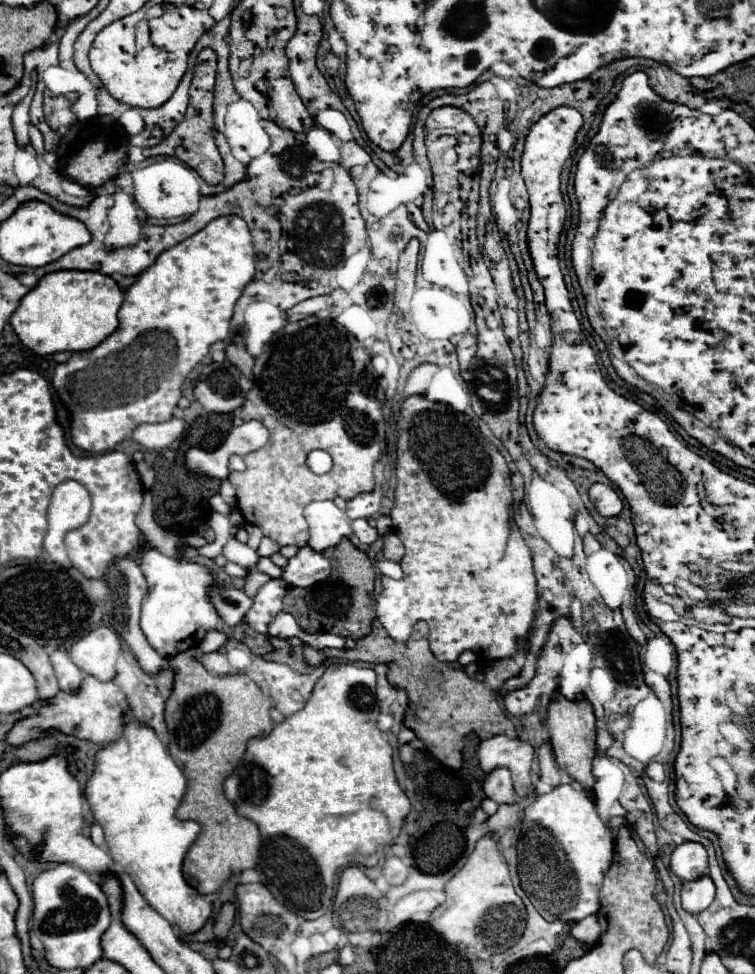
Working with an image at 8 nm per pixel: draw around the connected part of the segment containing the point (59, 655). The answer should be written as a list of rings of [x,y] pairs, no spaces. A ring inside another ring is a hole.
[[[56,650],[50,654],[50,662],[56,670],[56,678],[60,684],[60,690],[64,692],[76,692],[80,688],[80,682],[84,680],[84,672],[70,660],[66,650]]]

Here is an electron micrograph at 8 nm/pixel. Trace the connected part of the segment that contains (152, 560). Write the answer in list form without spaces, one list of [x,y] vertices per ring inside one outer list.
[[[146,550],[140,560],[140,570],[148,582],[148,596],[142,602],[140,626],[150,646],[164,658],[196,648],[208,630],[214,630],[220,616],[208,600],[208,590],[214,586],[210,572],[194,562],[166,558],[158,550]]]

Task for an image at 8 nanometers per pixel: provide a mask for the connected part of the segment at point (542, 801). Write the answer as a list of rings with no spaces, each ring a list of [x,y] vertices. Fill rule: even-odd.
[[[562,784],[538,796],[526,810],[518,840],[520,886],[548,922],[578,922],[600,910],[598,892],[612,864],[614,838],[580,784]]]

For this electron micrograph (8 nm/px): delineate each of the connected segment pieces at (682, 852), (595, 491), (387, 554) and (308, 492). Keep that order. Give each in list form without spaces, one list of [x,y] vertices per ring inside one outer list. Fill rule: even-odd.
[[[684,842],[670,856],[670,870],[680,880],[698,880],[708,874],[708,854],[698,842]]]
[[[592,484],[588,490],[588,496],[600,516],[606,516],[606,518],[618,516],[622,510],[620,496],[616,494],[614,488],[610,488],[606,484]]]
[[[388,532],[382,538],[382,542],[384,542],[384,548],[382,548],[384,558],[392,560],[392,562],[400,562],[400,558],[404,556],[404,544],[400,542],[400,538],[394,532]]]
[[[308,316],[306,320],[300,320],[300,322],[288,322],[282,330],[276,332],[276,336],[264,346],[260,358],[256,358],[256,366],[254,366],[254,376],[256,376],[256,386],[250,394],[246,394],[246,402],[244,406],[236,412],[242,420],[260,420],[260,422],[266,422],[266,426],[270,428],[270,440],[264,448],[260,450],[254,450],[250,454],[244,456],[244,462],[246,462],[246,470],[244,472],[232,472],[230,474],[230,482],[234,484],[234,490],[236,490],[236,500],[238,500],[238,508],[240,512],[244,514],[246,522],[248,524],[254,524],[258,526],[264,536],[272,538],[274,542],[278,542],[280,546],[288,546],[288,544],[294,544],[294,546],[302,546],[306,544],[308,540],[308,526],[306,526],[306,518],[304,518],[304,506],[308,502],[314,502],[314,500],[334,500],[336,496],[338,498],[344,498],[344,500],[352,500],[356,494],[362,494],[362,492],[372,492],[374,490],[374,476],[372,476],[372,470],[374,470],[374,464],[380,460],[382,452],[386,450],[386,438],[384,438],[384,416],[382,416],[382,404],[384,404],[384,390],[380,388],[378,384],[378,378],[376,378],[376,372],[372,368],[372,362],[370,362],[370,356],[366,354],[366,350],[358,344],[358,340],[346,332],[346,328],[342,328],[340,324],[336,322],[324,322],[324,320],[318,320],[316,316]],[[312,450],[326,450],[330,456],[332,456],[332,470],[326,472],[326,474],[314,474],[308,464],[306,464],[306,458]]]

